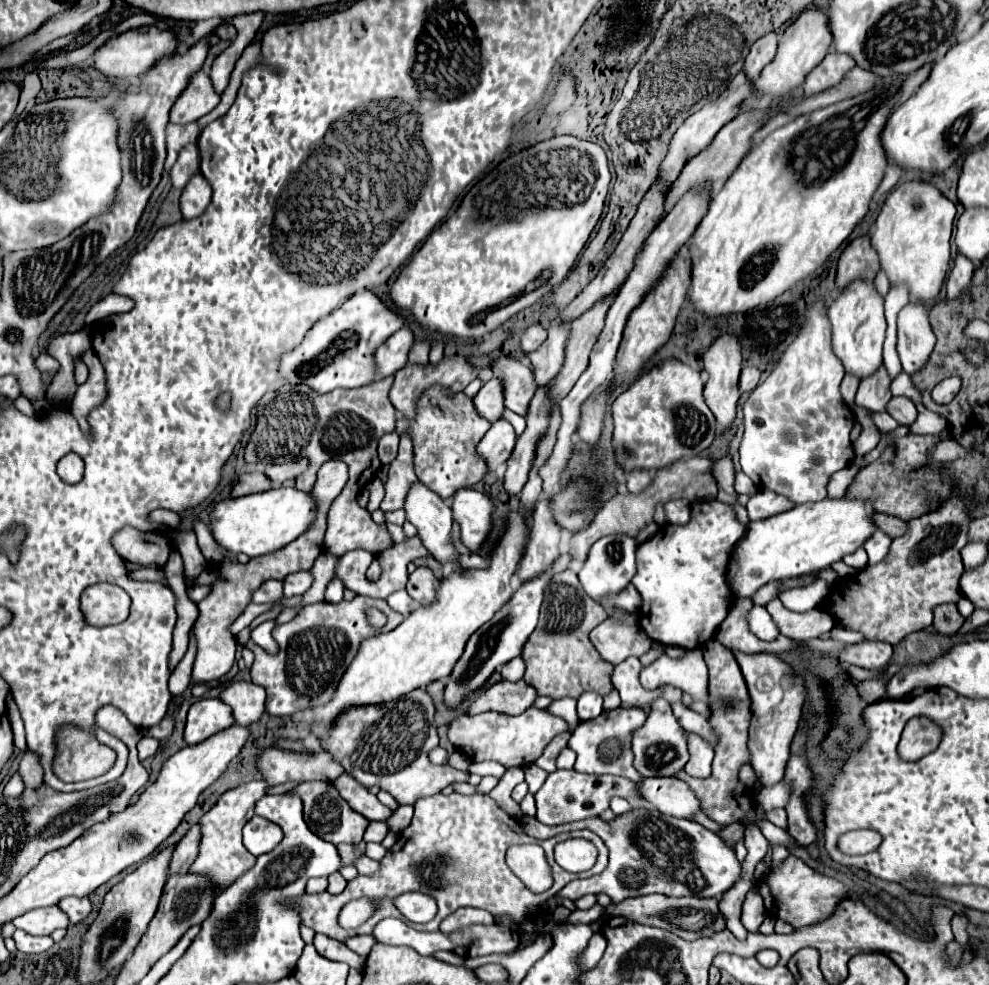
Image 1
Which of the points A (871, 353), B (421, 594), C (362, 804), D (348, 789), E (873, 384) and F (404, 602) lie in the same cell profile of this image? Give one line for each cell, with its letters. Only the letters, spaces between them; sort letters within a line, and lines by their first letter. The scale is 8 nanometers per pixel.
A
B
C D
E
F

